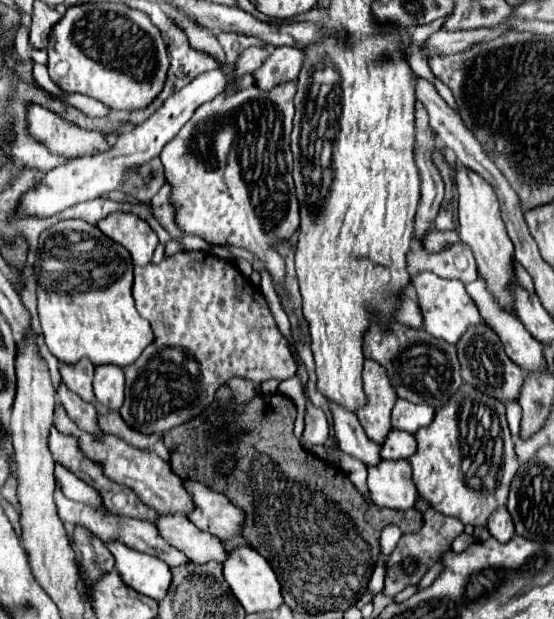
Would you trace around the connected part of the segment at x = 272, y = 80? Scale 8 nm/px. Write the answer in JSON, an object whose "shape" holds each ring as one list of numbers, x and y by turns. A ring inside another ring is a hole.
{"shape":[[276,47,276,49,272,49,264,67,260,67,260,71,256,71,254,79,260,89,272,89,280,83,296,79,302,71,304,59,306,59,304,51,300,51,296,47]]}

